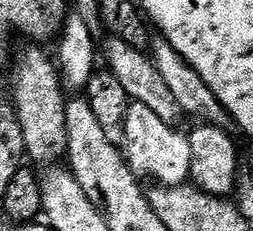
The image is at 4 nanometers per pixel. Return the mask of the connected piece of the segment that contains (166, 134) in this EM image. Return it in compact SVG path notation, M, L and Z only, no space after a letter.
M138 102L130 103L126 129L123 152L133 174L143 180L146 180L145 178L151 178L153 179L151 181L162 186L181 186L190 179L191 148L188 137L183 132L182 134L177 132L176 127L160 120L159 116L156 116L155 112L151 111L151 108Z

